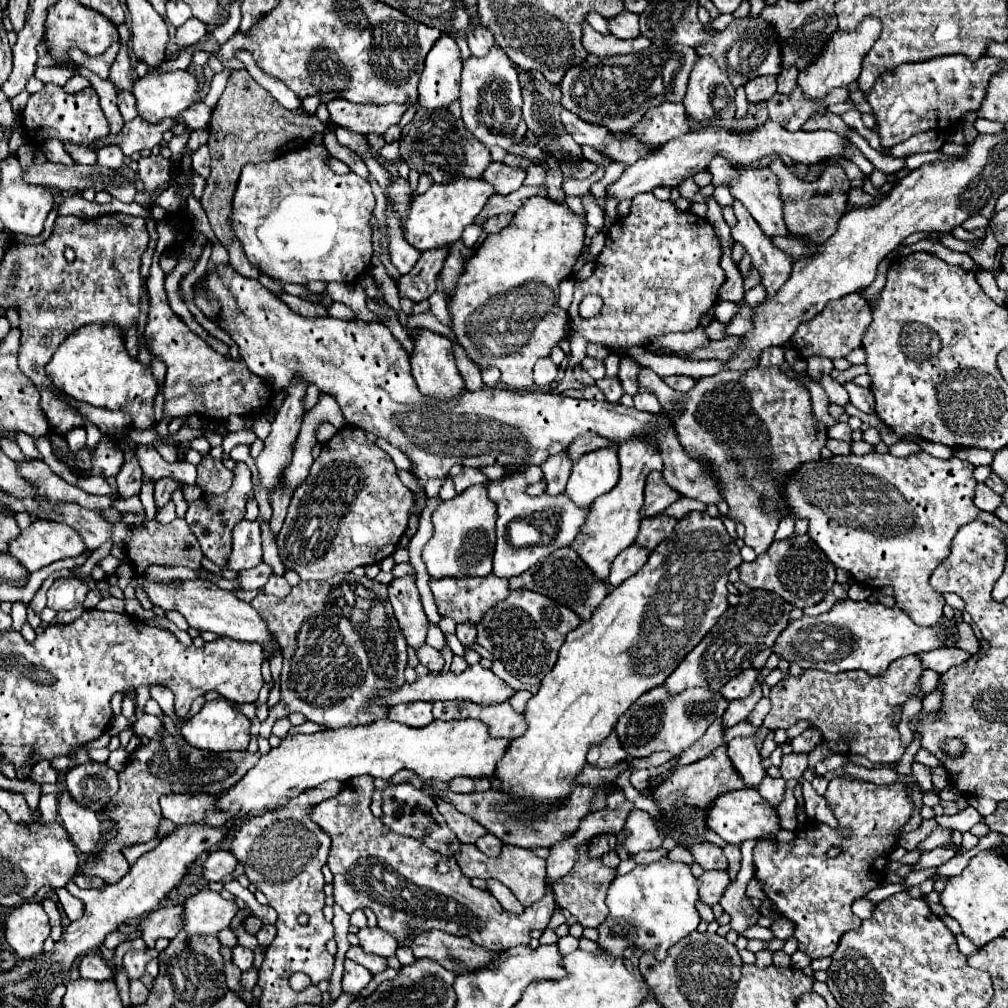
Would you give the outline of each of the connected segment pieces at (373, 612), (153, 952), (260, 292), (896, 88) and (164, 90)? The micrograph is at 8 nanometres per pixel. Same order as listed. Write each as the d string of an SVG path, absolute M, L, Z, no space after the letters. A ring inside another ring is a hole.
M345 573L333 577L331 581L301 581L283 599L259 593L251 605L257 609L263 621L267 621L267 629L277 637L283 651L281 703L277 703L269 711L269 717L261 723L261 737L269 739L273 723L293 711L301 711L307 721L325 725L329 729L339 729L343 725L369 725L389 715L391 707L379 701L379 693L397 691L405 683L403 671L407 665L407 645L395 623L387 597L387 585L375 583L369 577L361 577L359 581L353 573Z
M149 948L149 951L145 951L145 953L141 953L141 951L129 951L129 953L123 957L123 967L125 967L125 971L127 971L129 981L139 979L139 977L145 973L147 961L158 956L159 951L155 948Z
M225 263L225 265L215 265L213 267L213 271L209 271L209 273L205 273L201 279L197 279L195 281L195 287L193 287L193 293L195 295L205 295L209 301L219 301L221 303L221 311L219 311L219 315L215 317L215 323L237 343L237 347L239 347L239 355L241 355L241 359L247 363L247 367L249 367L249 371L251 373L255 373L255 375L259 375L263 381L267 381L271 387L275 387L275 389L283 389L283 387L287 387L289 385L289 381L291 381L291 377L295 377L295 373L299 373L299 375L303 375L303 379L307 381L307 383L315 383L321 391L325 391L325 393L331 393L331 395L335 395L337 397L337 403L341 405L341 411L343 411L343 415L345 415L345 421L349 423L349 425L355 425L355 427L361 427L361 429L365 429L367 433L373 433L375 437L383 437L383 439L387 439L393 447L397 447L399 451L403 451L405 455L407 455L407 459L411 461L411 473L413 473L413 477L415 477L415 481L417 481L417 485L419 485L419 489L421 491L425 491L425 485L427 485L427 481L431 481L431 479L445 479L447 475L449 475L449 469L455 465L455 463L459 463L459 465L469 465L469 467L485 467L485 465L493 465L493 463L497 463L497 465L503 465L503 467L513 467L513 465L517 465L517 467L529 467L529 465L537 465L537 467L541 467L545 461L547 461L547 457L551 457L551 455L557 455L557 453L561 453L565 447L569 447L577 437L581 437L581 435L585 435L585 433L595 433L595 435L599 435L599 437L603 437L603 439L609 439L611 443L615 443L615 445L619 445L619 443L623 443L623 441L629 441L629 439L641 439L641 437L645 437L645 439L651 439L651 441L655 441L657 443L657 449L659 449L659 453L661 453L661 457L663 457L663 479L667 481L667 485L671 487L671 489L675 489L681 497L689 497L689 499L695 499L695 501L701 501L701 503L705 503L705 505L717 505L717 503L721 503L721 501L725 501L725 497L723 497L723 489L721 489L721 481L719 481L719 477L713 473L713 469L711 469L711 465L707 463L707 461L701 461L701 459L693 459L691 455L689 455L689 451L679 443L679 437L677 437L677 431L675 431L675 425L671 425L671 421L667 421L665 417L659 417L659 415L651 415L651 413L643 413L643 411L637 411L635 407L625 407L625 405L621 405L621 403L609 403L609 401L585 401L585 399L571 399L571 397L565 397L565 395L557 395L557 393L543 393L543 391L525 391L525 393L515 393L515 391L509 391L509 389L501 389L501 387L495 387L495 389L481 389L481 391L475 391L475 393L471 393L471 391L467 391L467 393L463 393L463 397L459 399L459 401L431 401L431 399L427 399L427 397L421 397L421 393L419 393L419 389L417 389L417 385L415 385L415 379L411 377L411 367L409 367L409 355L405 353L405 349L393 339L393 335L391 335L391 331L383 325L383 323L377 323L377 321L371 321L371 323L367 323L367 321L361 321L361 319L355 319L355 321L343 321L343 319L337 319L337 317L303 317L303 315L299 315L299 313L295 313L289 305L285 305L277 295L273 295L269 289L265 289L259 281L253 281L253 279L247 279L247 277L243 277L241 273L237 273L235 269L233 269L233 265L231 263Z
M945 55L923 63L901 65L897 73L881 77L869 93L867 103L873 107L879 123L879 137L883 147L897 145L913 133L929 129L947 129L967 111L977 111L985 99L991 73L999 69L999 59L983 55L977 61L967 61L963 55Z
M173 71L173 73L147 73L145 77L135 81L133 95L137 99L137 111L149 123L159 123L165 117L179 117L187 111L197 97L197 77L189 71Z

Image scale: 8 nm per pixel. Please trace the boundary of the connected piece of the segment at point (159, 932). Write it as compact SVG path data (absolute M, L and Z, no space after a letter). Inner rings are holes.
M167 905L157 911L151 911L145 919L141 919L135 931L141 931L141 939L153 947L159 937L173 939L179 933L179 909L181 905Z

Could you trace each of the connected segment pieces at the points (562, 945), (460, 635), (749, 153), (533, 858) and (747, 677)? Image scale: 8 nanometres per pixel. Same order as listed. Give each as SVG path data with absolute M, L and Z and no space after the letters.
M567 935L567 937L561 937L557 945L559 945L559 951L561 951L563 955L569 955L571 951L575 951L575 949L577 949L579 939L577 939L577 937L573 937L573 935Z
M457 625L457 639L465 649L475 645L475 637L477 637L477 631L473 625Z
M767 121L765 125L761 125L759 129L747 133L747 135L735 135L729 133L721 127L705 127L705 129L697 129L697 131L689 131L687 135L673 139L669 143L665 143L659 153L653 153L651 157L645 157L643 161L637 161L635 165L627 167L623 171L623 175L607 185L605 189L605 203L609 199L615 199L617 203L621 201L631 201L635 195L645 193L645 191L653 191L655 187L663 185L663 187L677 187L681 181L689 179L695 171L703 171L703 165L707 165L707 161L711 161L711 153L723 153L727 157L731 157L731 161L739 161L741 165L747 163L755 163L761 157L767 155L787 155L799 163L817 163L829 157L837 157L843 155L843 143L847 139L831 133L831 131L815 131L815 133L805 133L805 131L797 131L791 133L787 129L783 129L779 123Z
M459 843L459 853L455 853L457 865L467 877L481 877L481 879L497 879L503 885L507 885L513 895L519 899L523 907L531 907L535 901L539 901L545 893L545 859L539 859L531 849L515 847L515 845L503 845L503 851L499 857L487 857L483 855L475 845L471 843Z
M745 669L743 673L739 673L737 677L733 677L723 689L723 697L727 701L733 701L733 699L743 699L747 697L747 693L751 693L751 685L755 685L755 669Z

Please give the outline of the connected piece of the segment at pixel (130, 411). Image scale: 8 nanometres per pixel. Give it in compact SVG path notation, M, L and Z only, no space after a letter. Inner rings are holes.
M93 323L71 333L45 365L45 373L59 391L75 401L109 411L123 411L131 417L131 425L137 429L149 429L155 423L153 399L157 395L157 381L149 367L129 359L123 333L113 325Z

